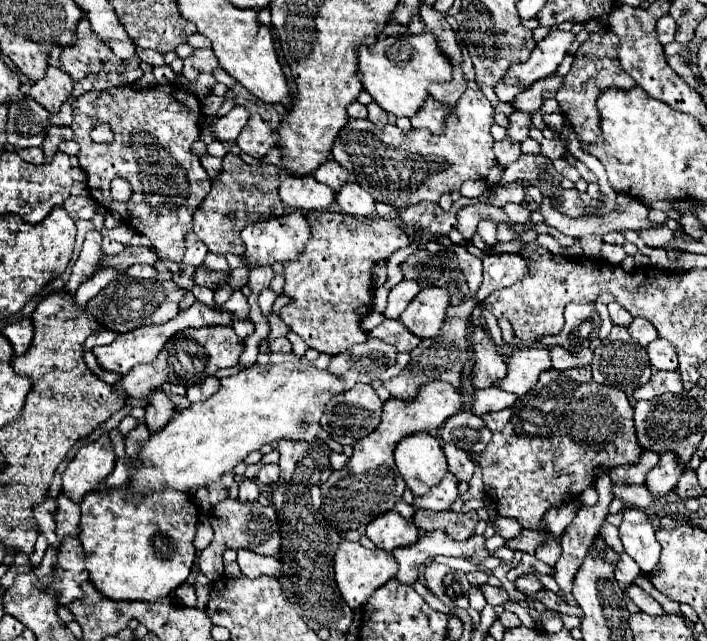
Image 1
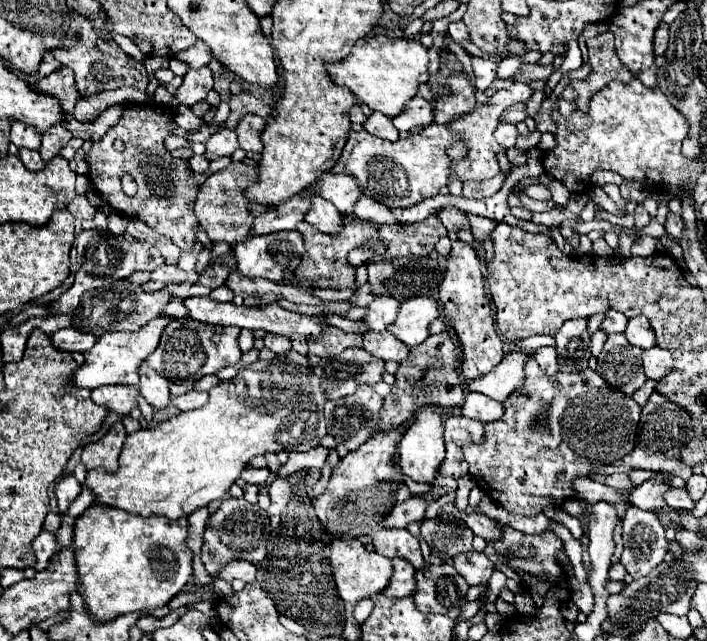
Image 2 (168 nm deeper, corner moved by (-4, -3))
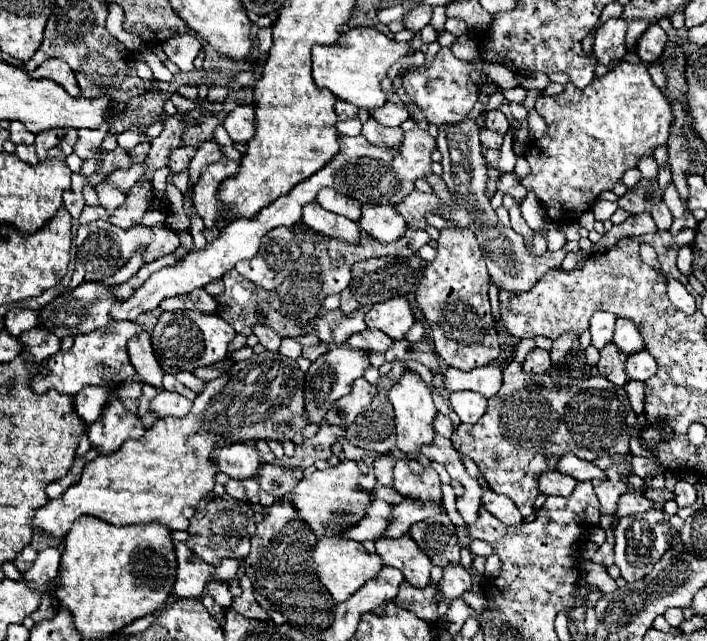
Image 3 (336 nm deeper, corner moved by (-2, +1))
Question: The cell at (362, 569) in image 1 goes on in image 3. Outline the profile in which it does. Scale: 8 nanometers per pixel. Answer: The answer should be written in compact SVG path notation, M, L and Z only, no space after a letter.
M320 537L312 553L312 559L316 563L316 573L320 581L326 585L326 589L336 599L336 603L342 603L350 595L354 595L354 591L358 591L358 587L362 587L366 579L374 579L374 575L378 575L378 571L384 565L378 553L368 553L362 547L362 543L344 537Z

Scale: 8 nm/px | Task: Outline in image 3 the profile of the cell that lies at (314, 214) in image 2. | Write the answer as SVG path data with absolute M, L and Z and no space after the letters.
M318 201L308 203L302 209L302 221L314 231L324 233L326 237L334 237L350 243L356 243L360 239L360 227L354 221L326 211Z

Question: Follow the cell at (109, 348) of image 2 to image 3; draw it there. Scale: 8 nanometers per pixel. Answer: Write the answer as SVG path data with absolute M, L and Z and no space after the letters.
M118 321L108 327L100 327L92 331L90 335L76 335L74 347L68 351L58 351L48 359L48 375L36 375L32 381L32 389L36 393L44 393L50 387L54 387L62 395L76 395L86 385L100 385L100 387L112 387L116 389L122 381L132 377L136 371L128 361L126 343L138 335L138 331L144 331L136 321Z

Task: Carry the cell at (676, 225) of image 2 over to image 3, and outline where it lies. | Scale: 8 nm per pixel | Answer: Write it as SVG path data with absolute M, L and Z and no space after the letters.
M664 201L658 203L658 205L654 205L654 209L650 211L650 215L654 217L654 221L656 221L656 225L658 225L660 231L668 231L670 229L670 225L672 225L672 213L666 207Z

